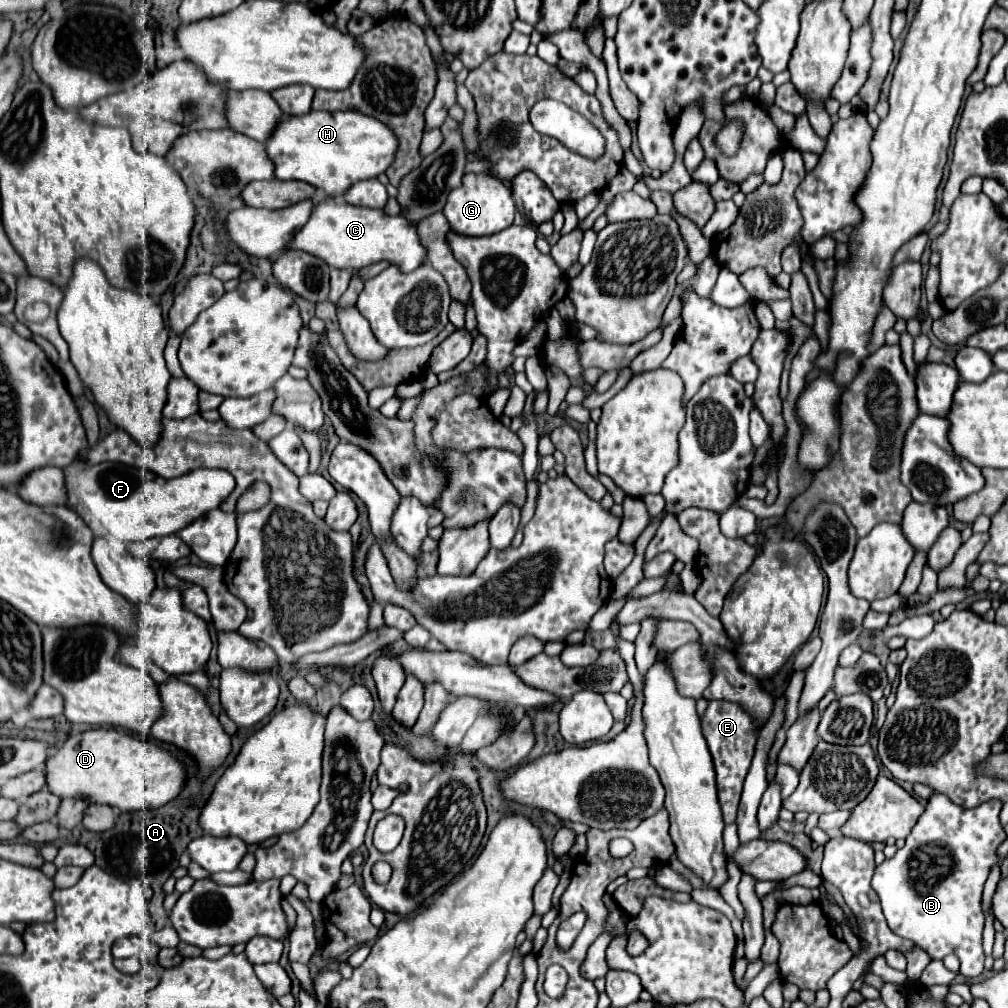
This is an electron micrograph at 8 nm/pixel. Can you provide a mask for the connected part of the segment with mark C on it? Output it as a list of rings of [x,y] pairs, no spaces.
[[[330,196],[322,198],[312,208],[310,220],[294,234],[286,248],[314,254],[332,268],[348,270],[364,268],[378,260],[390,260],[404,272],[412,272],[418,264],[426,262],[424,246],[420,246],[420,240],[416,238],[416,228],[412,228],[402,216],[388,216],[384,210],[352,206]]]

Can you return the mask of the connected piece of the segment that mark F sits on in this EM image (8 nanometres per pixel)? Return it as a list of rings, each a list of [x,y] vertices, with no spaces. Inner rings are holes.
[[[102,462],[78,474],[76,496],[94,514],[106,532],[122,542],[138,542],[176,534],[200,516],[218,508],[234,490],[236,480],[226,470],[198,468],[180,478],[160,478],[118,462]]]

